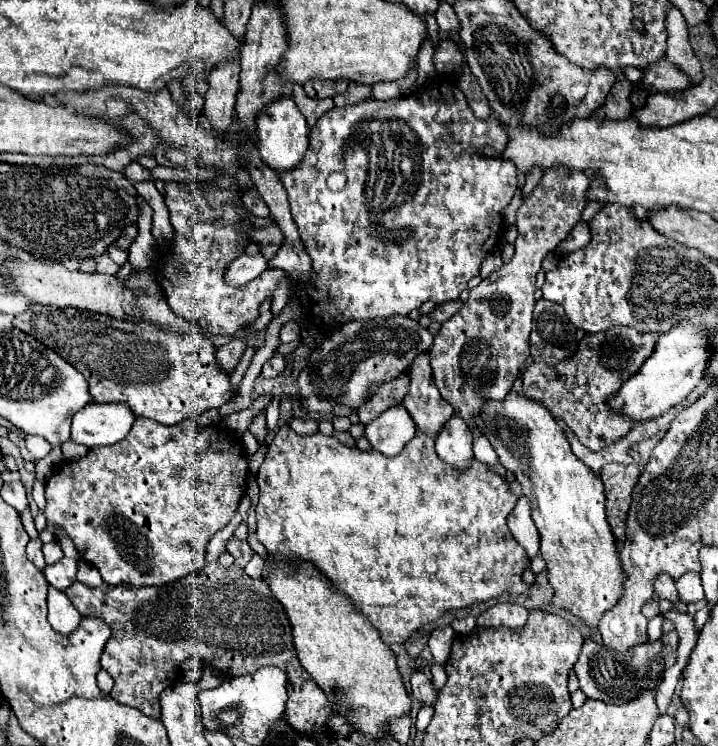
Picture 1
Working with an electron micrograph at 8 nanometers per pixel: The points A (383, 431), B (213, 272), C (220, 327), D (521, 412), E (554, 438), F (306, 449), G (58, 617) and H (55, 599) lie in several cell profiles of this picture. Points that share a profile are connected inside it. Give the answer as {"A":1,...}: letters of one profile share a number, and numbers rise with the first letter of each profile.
{"A":1,"B":2,"C":2,"D":3,"E":3,"F":4,"G":5,"H":5}

